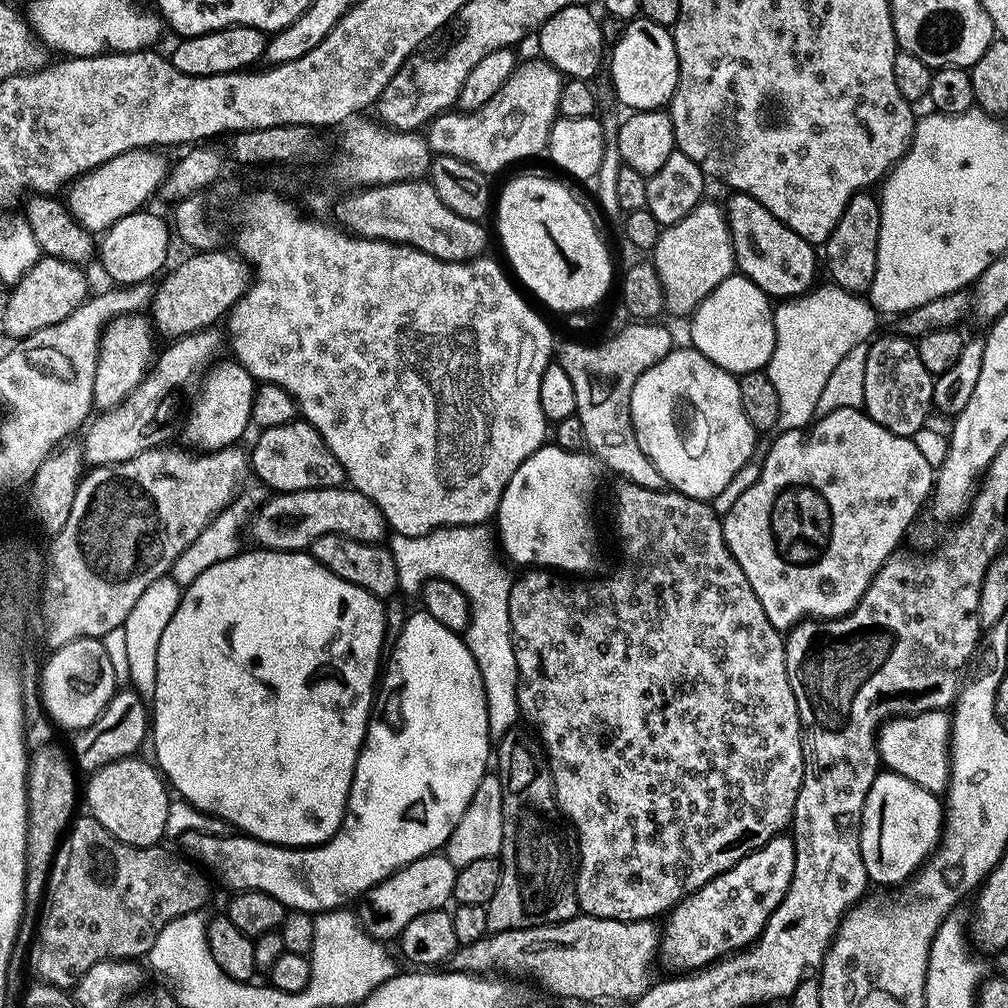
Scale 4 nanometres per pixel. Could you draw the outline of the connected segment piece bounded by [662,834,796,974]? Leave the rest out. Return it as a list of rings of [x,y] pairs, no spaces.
[[[781,834],[770,838],[764,848],[750,853],[742,858],[733,868],[726,870],[721,876],[715,876],[706,886],[692,892],[686,899],[680,901],[671,912],[667,913],[662,924],[662,964],[676,974],[689,970],[705,968],[713,960],[725,959],[753,944],[762,934],[770,914],[782,902],[786,890],[790,886],[790,878],[794,878],[794,854],[796,844],[791,835]]]

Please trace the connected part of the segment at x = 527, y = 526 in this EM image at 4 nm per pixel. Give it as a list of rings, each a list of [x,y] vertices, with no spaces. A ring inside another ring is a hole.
[[[545,446],[530,454],[530,458],[514,470],[514,478],[510,478],[496,507],[494,532],[502,552],[504,547],[505,554],[516,564],[555,570],[560,574],[588,574],[584,572],[590,571],[596,564],[596,524],[592,521],[592,503],[596,500],[596,487],[600,484],[599,471],[597,461],[587,451],[567,452],[555,446]]]

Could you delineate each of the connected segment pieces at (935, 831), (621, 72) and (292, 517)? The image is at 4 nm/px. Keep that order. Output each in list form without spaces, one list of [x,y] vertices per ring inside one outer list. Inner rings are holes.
[[[881,771],[866,794],[860,827],[862,862],[869,881],[873,885],[900,886],[915,876],[940,843],[945,815],[945,805],[937,793],[922,790],[922,786],[910,782],[910,778],[902,778],[896,772]]]
[[[643,18],[629,20],[623,25],[624,33],[616,40],[616,45],[610,48],[610,64],[612,60],[612,88],[616,96],[628,107],[628,110],[645,112],[651,108],[663,109],[669,103],[678,82],[678,54],[676,43],[672,40],[669,29],[658,22],[650,22]]]
[[[351,486],[315,488],[269,495],[250,519],[253,545],[270,552],[302,552],[311,549],[322,534],[342,534],[367,544],[381,543],[390,529],[382,510]]]

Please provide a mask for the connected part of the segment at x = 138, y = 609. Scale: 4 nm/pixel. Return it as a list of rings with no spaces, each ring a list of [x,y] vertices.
[[[172,577],[155,579],[137,602],[134,602],[134,607],[123,626],[102,638],[107,657],[110,658],[110,664],[114,669],[117,685],[124,686],[129,683],[146,702],[152,700],[157,686],[158,645],[167,623],[180,604],[181,595],[182,588]]]

